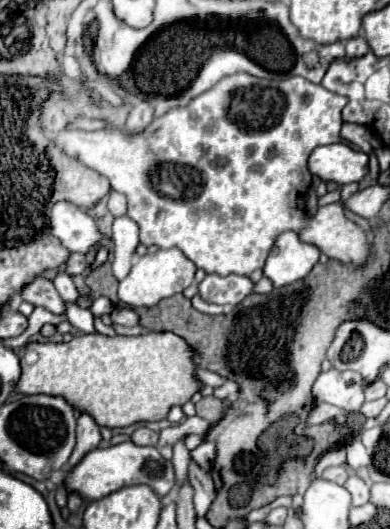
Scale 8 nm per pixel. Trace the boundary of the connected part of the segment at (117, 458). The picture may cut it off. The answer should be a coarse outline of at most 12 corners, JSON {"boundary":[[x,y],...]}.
{"boundary":[[155,446],[95,448],[63,478],[83,502],[147,484],[175,486]]}

